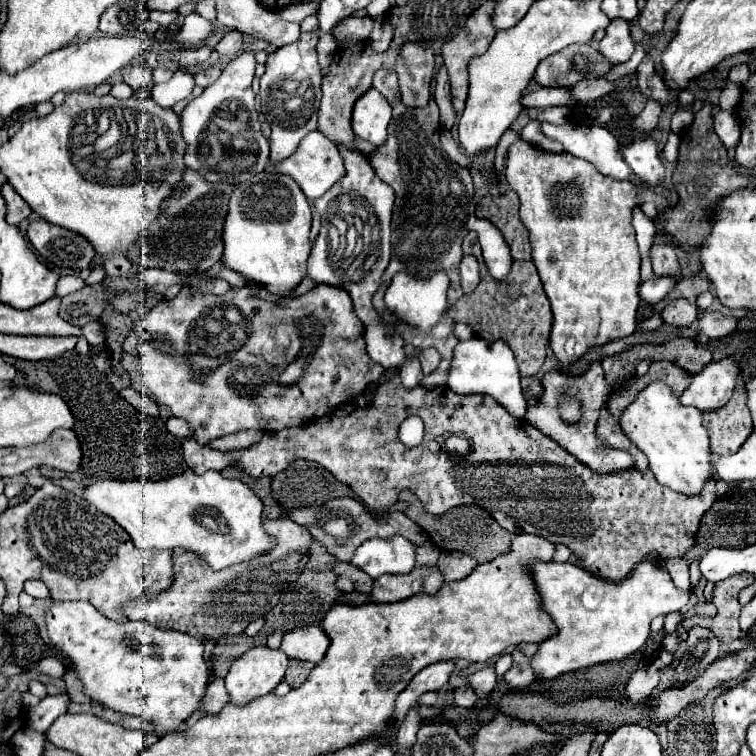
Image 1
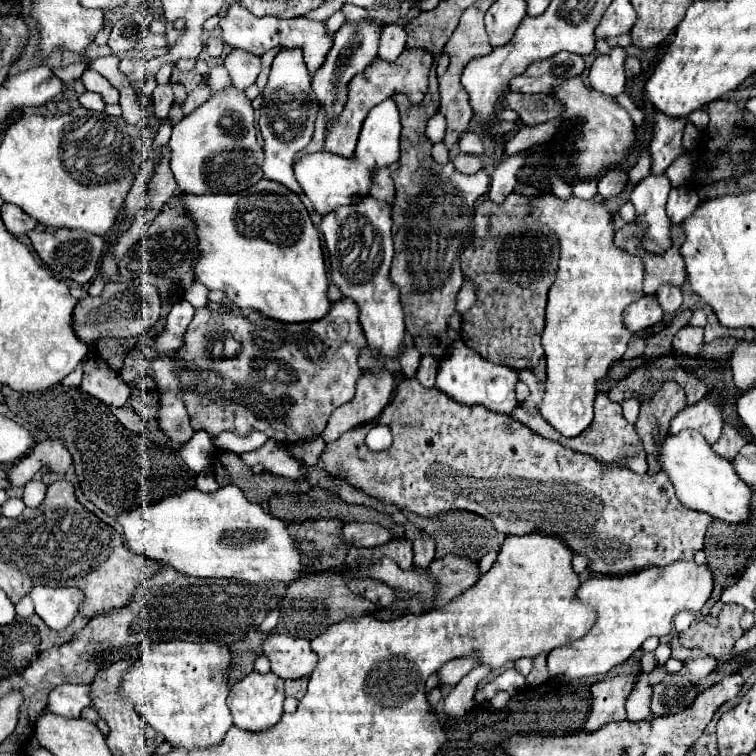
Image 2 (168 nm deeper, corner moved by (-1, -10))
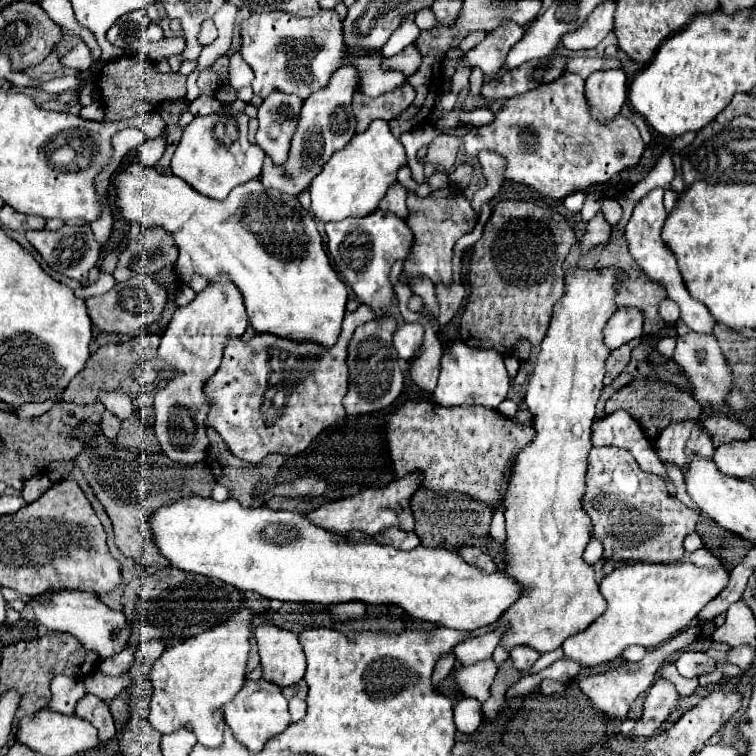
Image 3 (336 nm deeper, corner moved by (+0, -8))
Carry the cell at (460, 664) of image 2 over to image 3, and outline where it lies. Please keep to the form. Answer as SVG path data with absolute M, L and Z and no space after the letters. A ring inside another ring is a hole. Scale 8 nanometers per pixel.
M499 629L495 633L487 633L483 637L475 637L475 639L467 639L459 645L455 645L453 653L455 653L455 661L461 665L461 667L469 667L473 663L479 663L479 661L485 661L493 655L495 647L499 645L499 639L501 639L501 633Z

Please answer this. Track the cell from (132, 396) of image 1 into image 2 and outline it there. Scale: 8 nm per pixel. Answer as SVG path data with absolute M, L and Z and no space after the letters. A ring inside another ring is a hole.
M120 407L120 409L112 409L112 413L116 415L116 419L128 429L128 431L134 431L134 433L144 433L146 427L144 427L144 421L134 413L132 407Z

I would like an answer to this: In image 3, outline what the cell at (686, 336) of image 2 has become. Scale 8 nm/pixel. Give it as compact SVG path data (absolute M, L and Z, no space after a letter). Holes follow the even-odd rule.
M685 333L677 339L677 347L673 353L673 361L679 363L683 367L683 371L687 373L687 377L691 379L693 387L695 387L695 399L701 405L719 405L723 403L727 391L733 387L731 381L731 369L725 361L725 357L721 355L721 349L715 341L713 335L701 335L701 333Z

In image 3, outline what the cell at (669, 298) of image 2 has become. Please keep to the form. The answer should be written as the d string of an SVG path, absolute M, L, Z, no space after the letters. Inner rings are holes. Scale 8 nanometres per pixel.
M665 297L665 299L659 303L659 315L661 315L665 321L675 323L675 321L679 319L679 305L675 305L669 297Z

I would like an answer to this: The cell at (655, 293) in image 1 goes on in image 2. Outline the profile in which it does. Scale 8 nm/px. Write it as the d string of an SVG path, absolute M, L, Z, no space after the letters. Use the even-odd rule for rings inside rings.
M640 297L636 303L624 309L622 317L624 317L626 329L630 333L638 333L642 329L656 325L664 317L664 313L660 311L660 303L656 297Z

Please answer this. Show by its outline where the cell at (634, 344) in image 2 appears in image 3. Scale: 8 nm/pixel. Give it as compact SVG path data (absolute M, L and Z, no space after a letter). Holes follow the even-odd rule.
M625 343L625 345L621 345L619 349L615 349L613 353L611 353L611 357L607 359L607 375L605 375L605 385L609 385L623 369L625 369L625 365L629 363L629 355L631 355L631 343Z

